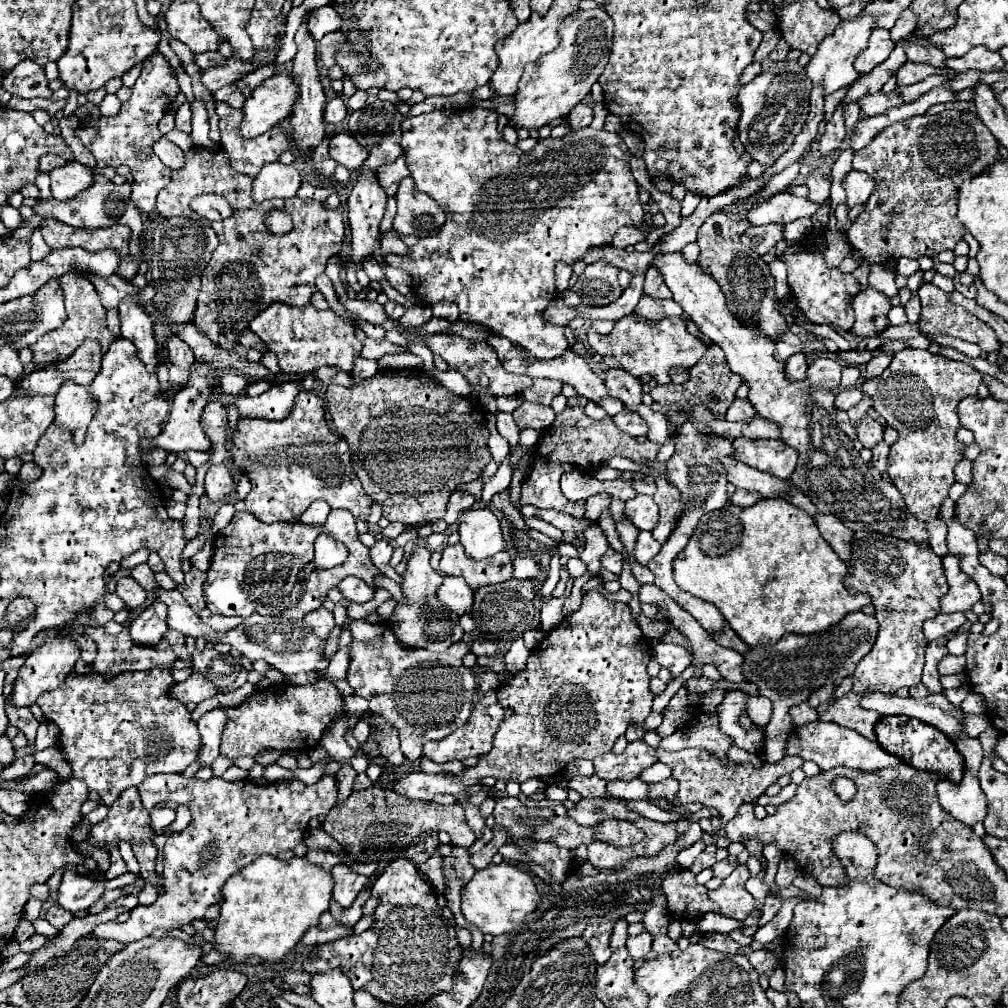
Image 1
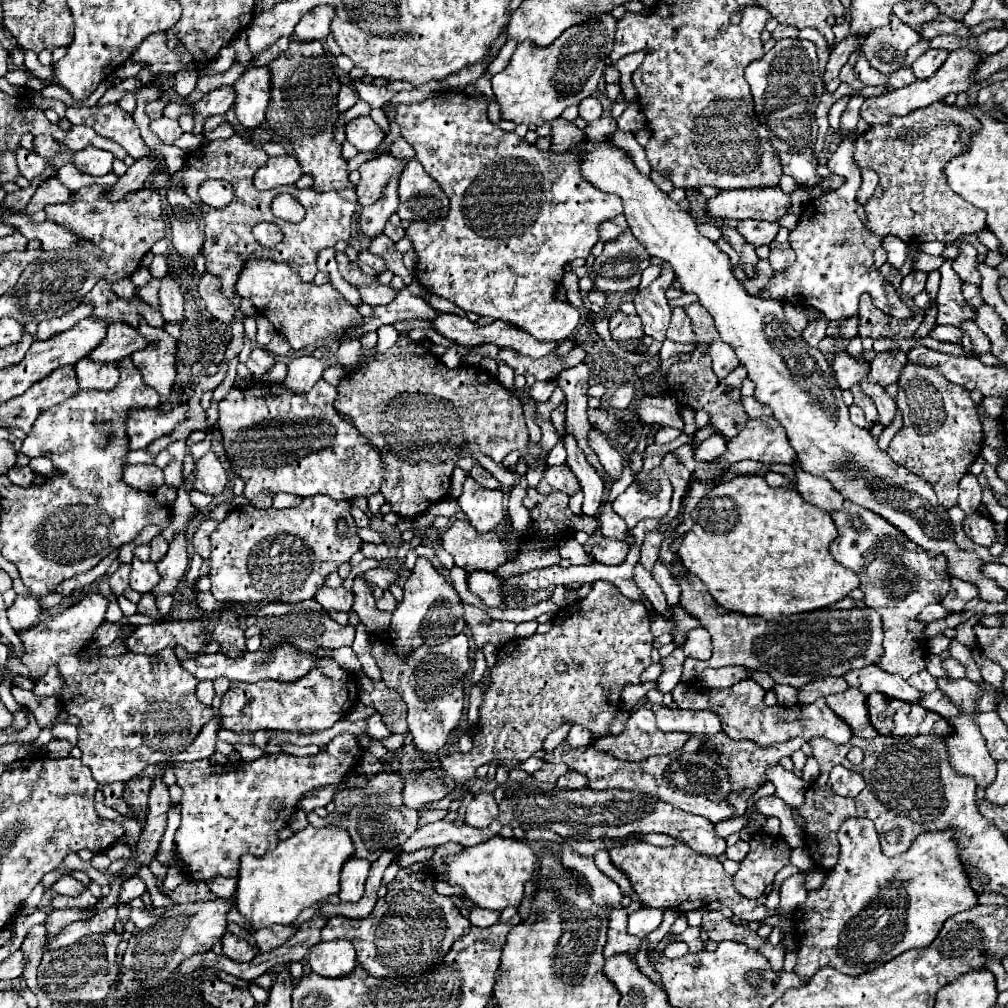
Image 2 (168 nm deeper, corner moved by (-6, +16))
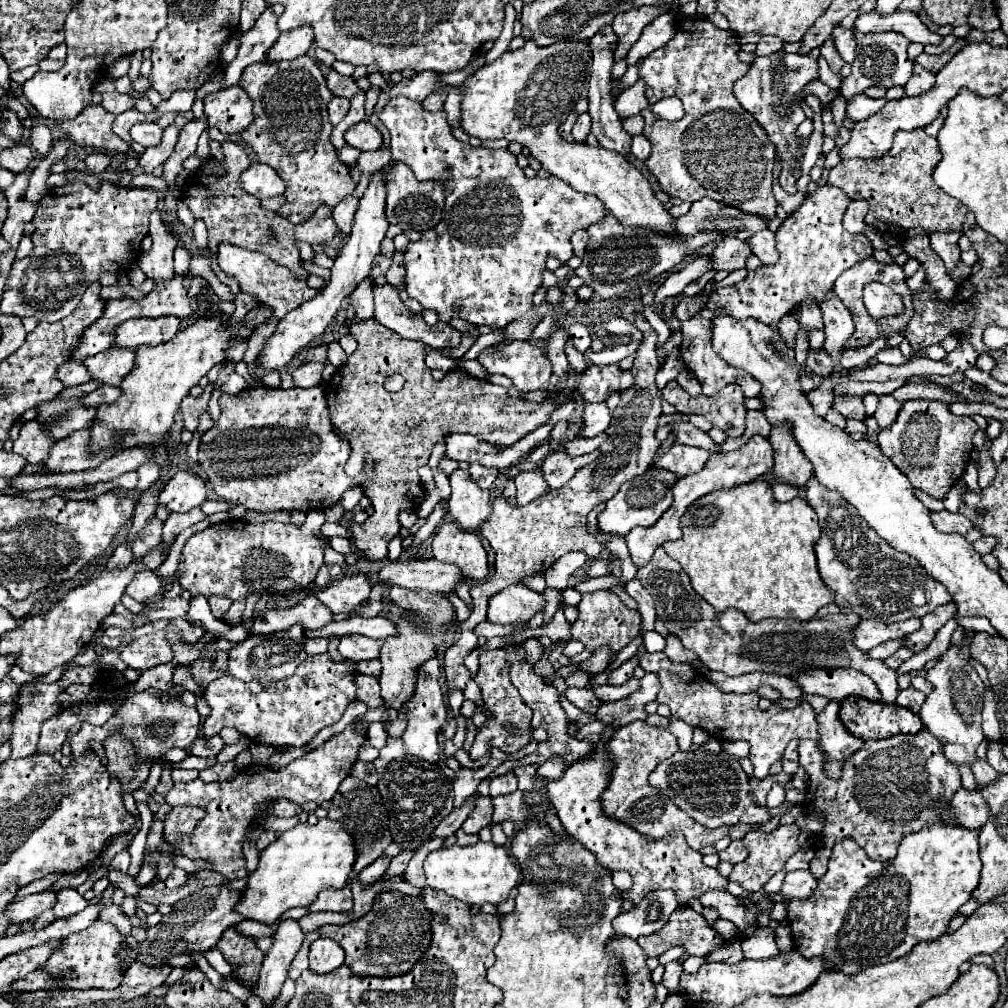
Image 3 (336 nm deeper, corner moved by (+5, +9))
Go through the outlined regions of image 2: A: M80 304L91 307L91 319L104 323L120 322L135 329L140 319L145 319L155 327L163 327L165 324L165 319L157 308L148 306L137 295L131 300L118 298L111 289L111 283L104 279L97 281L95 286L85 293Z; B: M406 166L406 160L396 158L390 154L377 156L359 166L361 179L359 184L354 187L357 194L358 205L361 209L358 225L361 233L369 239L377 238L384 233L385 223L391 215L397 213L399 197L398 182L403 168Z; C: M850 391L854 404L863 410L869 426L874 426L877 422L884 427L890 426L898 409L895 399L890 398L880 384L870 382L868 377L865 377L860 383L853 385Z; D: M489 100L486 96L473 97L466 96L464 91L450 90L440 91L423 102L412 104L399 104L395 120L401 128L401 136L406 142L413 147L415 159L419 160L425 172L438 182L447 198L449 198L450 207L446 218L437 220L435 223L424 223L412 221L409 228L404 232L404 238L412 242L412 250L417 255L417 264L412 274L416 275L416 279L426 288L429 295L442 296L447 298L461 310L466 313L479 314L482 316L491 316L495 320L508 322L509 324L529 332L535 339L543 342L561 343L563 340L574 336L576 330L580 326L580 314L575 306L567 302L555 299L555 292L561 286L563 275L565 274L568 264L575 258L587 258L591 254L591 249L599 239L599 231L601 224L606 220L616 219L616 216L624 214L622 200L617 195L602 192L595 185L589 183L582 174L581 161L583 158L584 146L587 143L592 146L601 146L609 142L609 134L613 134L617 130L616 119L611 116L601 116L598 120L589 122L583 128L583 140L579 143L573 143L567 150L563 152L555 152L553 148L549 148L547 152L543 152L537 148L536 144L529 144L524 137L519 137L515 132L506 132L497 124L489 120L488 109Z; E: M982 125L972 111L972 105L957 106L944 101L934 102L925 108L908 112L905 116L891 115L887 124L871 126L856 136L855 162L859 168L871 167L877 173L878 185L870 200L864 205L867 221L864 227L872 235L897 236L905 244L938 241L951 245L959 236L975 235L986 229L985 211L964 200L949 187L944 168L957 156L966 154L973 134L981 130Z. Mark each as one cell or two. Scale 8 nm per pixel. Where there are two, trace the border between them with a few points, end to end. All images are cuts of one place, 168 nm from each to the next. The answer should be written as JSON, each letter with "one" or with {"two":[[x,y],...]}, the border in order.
{"A":"one","B":{"two":[[397,179],[392,178],[386,184],[376,201],[360,208]]},"C":{"two":[[860,383],[860,388],[876,408],[878,421]]},"D":"one","E":"one"}

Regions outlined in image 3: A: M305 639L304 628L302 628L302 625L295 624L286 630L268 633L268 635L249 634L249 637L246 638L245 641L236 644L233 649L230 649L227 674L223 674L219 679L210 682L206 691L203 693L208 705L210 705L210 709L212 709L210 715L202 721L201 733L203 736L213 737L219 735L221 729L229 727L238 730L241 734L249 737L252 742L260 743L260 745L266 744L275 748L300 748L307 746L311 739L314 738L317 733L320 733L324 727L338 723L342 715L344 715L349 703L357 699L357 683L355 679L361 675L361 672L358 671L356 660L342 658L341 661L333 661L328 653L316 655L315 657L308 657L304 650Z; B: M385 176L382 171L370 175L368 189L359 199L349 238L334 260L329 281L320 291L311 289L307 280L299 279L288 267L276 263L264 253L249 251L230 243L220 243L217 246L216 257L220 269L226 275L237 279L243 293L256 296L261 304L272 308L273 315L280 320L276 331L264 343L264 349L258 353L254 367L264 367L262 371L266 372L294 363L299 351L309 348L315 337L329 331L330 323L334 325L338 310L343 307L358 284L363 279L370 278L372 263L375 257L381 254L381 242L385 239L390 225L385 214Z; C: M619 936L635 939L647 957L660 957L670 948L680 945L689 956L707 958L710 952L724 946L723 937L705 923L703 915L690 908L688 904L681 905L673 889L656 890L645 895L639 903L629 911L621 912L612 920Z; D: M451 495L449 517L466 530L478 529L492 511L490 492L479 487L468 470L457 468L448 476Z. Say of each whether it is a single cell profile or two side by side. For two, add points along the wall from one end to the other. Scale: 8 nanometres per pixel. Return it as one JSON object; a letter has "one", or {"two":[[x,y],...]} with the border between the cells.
{"A":{"two":[[307,656],[291,675],[271,682],[244,681],[235,678],[229,673],[227,674]]},"B":{"two":[[318,291],[311,299],[302,302],[279,319]]},"C":{"two":[[680,906],[667,919],[660,930],[639,936],[635,940]]},"D":"one"}

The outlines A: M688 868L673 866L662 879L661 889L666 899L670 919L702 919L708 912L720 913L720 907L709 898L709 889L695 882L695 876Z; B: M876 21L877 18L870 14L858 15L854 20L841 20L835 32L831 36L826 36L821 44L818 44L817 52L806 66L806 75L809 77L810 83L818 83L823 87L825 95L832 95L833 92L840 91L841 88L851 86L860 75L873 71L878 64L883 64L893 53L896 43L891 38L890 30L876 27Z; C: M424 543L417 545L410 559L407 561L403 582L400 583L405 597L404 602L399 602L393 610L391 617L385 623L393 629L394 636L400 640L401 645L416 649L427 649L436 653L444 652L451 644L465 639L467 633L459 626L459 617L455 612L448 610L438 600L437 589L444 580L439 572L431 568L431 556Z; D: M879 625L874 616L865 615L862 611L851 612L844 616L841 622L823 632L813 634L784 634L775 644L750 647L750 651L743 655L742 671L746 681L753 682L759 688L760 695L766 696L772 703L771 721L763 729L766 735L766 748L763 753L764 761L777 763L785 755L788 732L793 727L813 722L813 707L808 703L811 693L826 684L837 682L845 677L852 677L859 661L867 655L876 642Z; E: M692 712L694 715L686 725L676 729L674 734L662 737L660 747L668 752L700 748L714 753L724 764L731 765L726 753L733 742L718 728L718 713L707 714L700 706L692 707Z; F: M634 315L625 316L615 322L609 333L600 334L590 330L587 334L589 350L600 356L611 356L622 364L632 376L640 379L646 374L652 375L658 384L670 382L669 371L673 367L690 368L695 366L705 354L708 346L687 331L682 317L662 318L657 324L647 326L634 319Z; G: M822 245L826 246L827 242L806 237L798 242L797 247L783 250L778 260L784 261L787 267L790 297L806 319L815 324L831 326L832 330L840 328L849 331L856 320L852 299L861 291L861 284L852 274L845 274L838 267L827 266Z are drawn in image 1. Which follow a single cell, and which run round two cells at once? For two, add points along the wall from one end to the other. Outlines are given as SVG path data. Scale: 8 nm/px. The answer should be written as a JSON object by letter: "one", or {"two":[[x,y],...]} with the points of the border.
{"A":"one","B":{"two":[[876,27],[870,33],[866,48],[854,59],[854,68],[860,74]]},"C":"one","D":{"two":[[807,701],[800,701],[789,709],[789,717],[794,726]]},"E":"one","F":"one","G":"one"}

